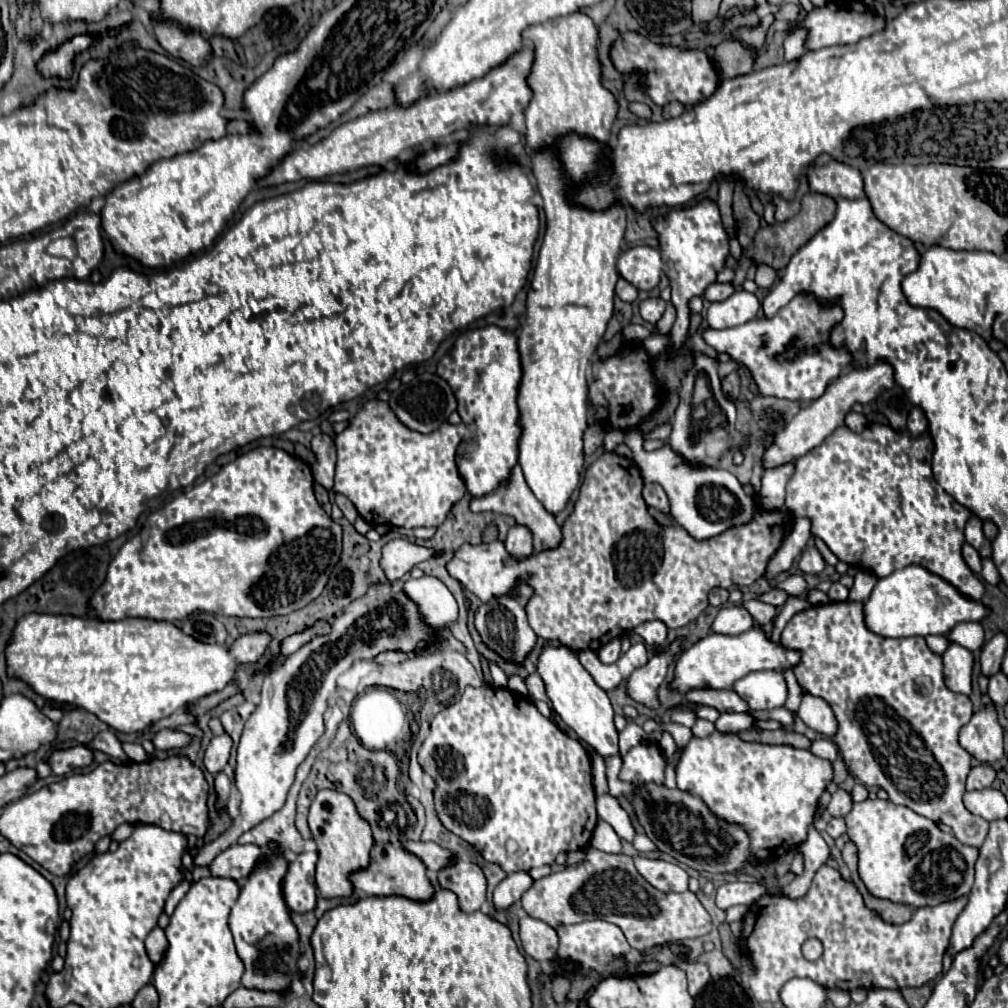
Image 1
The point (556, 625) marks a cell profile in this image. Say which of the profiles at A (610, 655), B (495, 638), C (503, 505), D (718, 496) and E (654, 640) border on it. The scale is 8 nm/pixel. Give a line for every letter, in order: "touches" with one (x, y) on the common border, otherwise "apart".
A: touches (607, 643)
B: touches (525, 605)
C: touches (555, 545)
D: touches (717, 533)
E: touches (650, 620)

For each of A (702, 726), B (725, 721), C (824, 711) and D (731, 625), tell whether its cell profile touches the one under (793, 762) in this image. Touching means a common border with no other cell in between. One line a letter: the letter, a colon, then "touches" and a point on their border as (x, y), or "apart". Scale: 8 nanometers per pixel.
A: touches (706, 736)
B: touches (725, 732)
C: apart
D: apart

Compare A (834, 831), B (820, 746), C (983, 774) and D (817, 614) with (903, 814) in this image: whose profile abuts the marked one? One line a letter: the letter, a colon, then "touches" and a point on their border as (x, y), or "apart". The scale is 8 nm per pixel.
A: touches (845, 824)
B: apart
C: apart
D: touches (913, 811)

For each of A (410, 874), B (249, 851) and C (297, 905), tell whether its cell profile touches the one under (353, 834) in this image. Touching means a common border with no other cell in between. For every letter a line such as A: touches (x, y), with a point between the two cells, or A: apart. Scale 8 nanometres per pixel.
A: touches (361, 868)
B: apart
C: touches (315, 871)

